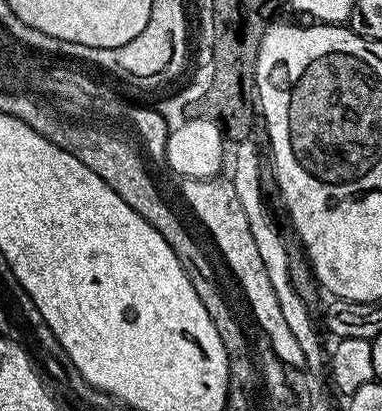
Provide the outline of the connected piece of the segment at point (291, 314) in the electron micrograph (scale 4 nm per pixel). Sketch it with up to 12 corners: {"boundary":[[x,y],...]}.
{"boundary":[[250,139],[230,141],[224,169],[280,299],[305,368],[328,357],[301,295],[290,253],[262,198],[262,161]]}

